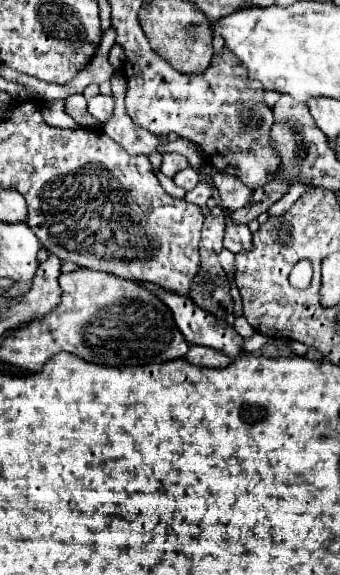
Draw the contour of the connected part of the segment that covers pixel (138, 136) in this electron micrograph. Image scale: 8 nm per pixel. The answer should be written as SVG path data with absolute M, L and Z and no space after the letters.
M115 107L113 119L107 119L105 123L101 123L101 131L107 133L113 141L117 141L131 155L149 155L159 145L159 139L153 133L137 127L129 119L123 107L121 109Z

